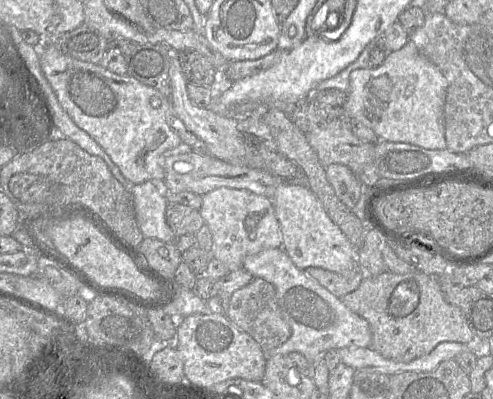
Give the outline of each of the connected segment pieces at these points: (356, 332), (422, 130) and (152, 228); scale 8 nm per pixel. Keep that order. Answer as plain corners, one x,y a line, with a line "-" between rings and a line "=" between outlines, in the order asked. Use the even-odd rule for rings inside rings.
265,249
249,255
244,259
243,268
254,278
262,278
275,287
278,306
291,329
286,342
265,352
266,361
267,357
299,352
316,364
330,349
371,345
372,334
368,322
346,307
340,298
322,287
304,270
299,269
284,249
=
409,41
401,49
389,52
382,65
378,67
369,67
366,69
357,69
351,72
348,100
345,105
345,116
342,118
346,119
353,118
360,121
365,126
369,127
375,132
378,140
385,140
389,142
405,142
429,150
446,149
447,145
445,140
444,104
446,99
447,87
448,82
445,76
442,74
442,72
438,69
438,67
429,59
421,55
415,44
=
158,182
135,184
132,199
136,222
144,238
154,238
166,243
176,243
176,235
165,218
167,200

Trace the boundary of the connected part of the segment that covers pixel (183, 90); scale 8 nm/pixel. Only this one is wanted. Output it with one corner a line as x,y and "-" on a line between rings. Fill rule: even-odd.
171,49
169,79
171,84
170,100
174,115
204,143
207,153
231,164
244,164
247,143
237,129
237,119
219,115
207,108
198,107
190,100
187,93
187,80
180,67
178,52
174,49

